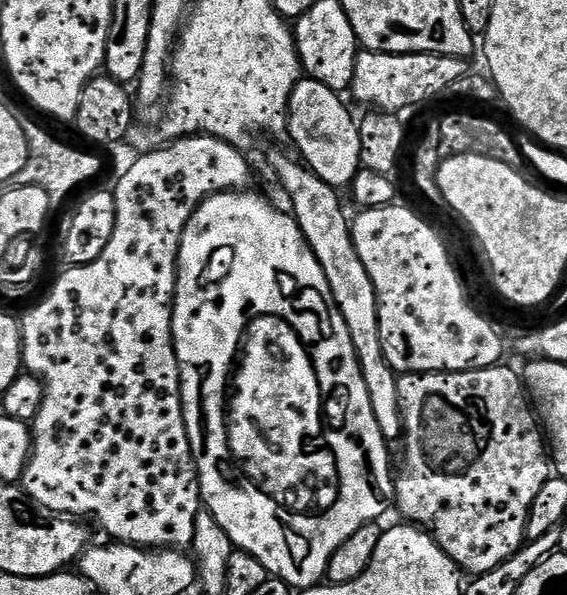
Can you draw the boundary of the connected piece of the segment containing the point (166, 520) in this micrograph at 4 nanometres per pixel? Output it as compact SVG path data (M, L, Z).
M191 134L188 138L176 138L173 142L165 143L158 147L157 150L147 150L137 155L138 159L123 172L118 178L118 183L112 186L112 193L116 200L116 228L112 232L112 240L108 240L108 248L104 248L104 252L100 252L100 256L96 260L92 260L92 264L84 264L83 266L71 266L63 269L63 274L54 282L54 287L50 290L50 295L43 302L38 302L26 315L21 315L20 325L22 327L22 364L23 367L34 377L42 379L46 391L44 392L44 400L40 404L40 412L34 417L32 429L34 431L34 443L32 444L32 452L30 459L26 465L26 471L21 480L21 487L26 491L27 496L51 514L59 516L69 516L75 520L87 520L86 518L95 518L98 526L107 534L107 539L113 540L118 544L129 544L132 546L141 546L143 548L190 548L194 545L194 532L196 530L196 516L199 510L203 509L202 489L198 487L198 466L194 462L194 453L190 447L188 440L188 432L186 431L186 421L184 420L184 412L182 411L182 374L178 371L178 357L174 351L174 333L172 332L172 316L174 315L174 289L178 283L178 253L180 252L180 240L184 236L184 228L188 224L188 220L196 212L196 208L206 198L210 198L213 194L224 194L227 192L242 192L247 189L246 186L250 182L250 162L245 158L243 151L237 146L228 144L219 138L213 138L207 134Z

